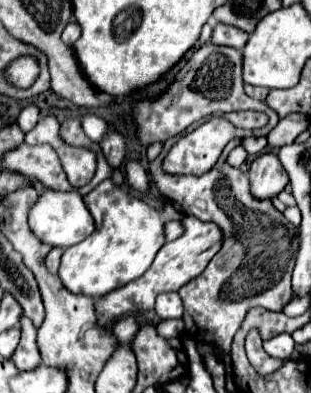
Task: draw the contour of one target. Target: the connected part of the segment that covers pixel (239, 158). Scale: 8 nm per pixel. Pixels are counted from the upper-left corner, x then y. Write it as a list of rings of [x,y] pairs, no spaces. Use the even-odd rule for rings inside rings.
[[[238,146],[229,153],[227,162],[230,166],[239,168],[245,162],[247,156],[248,154],[243,147]]]

